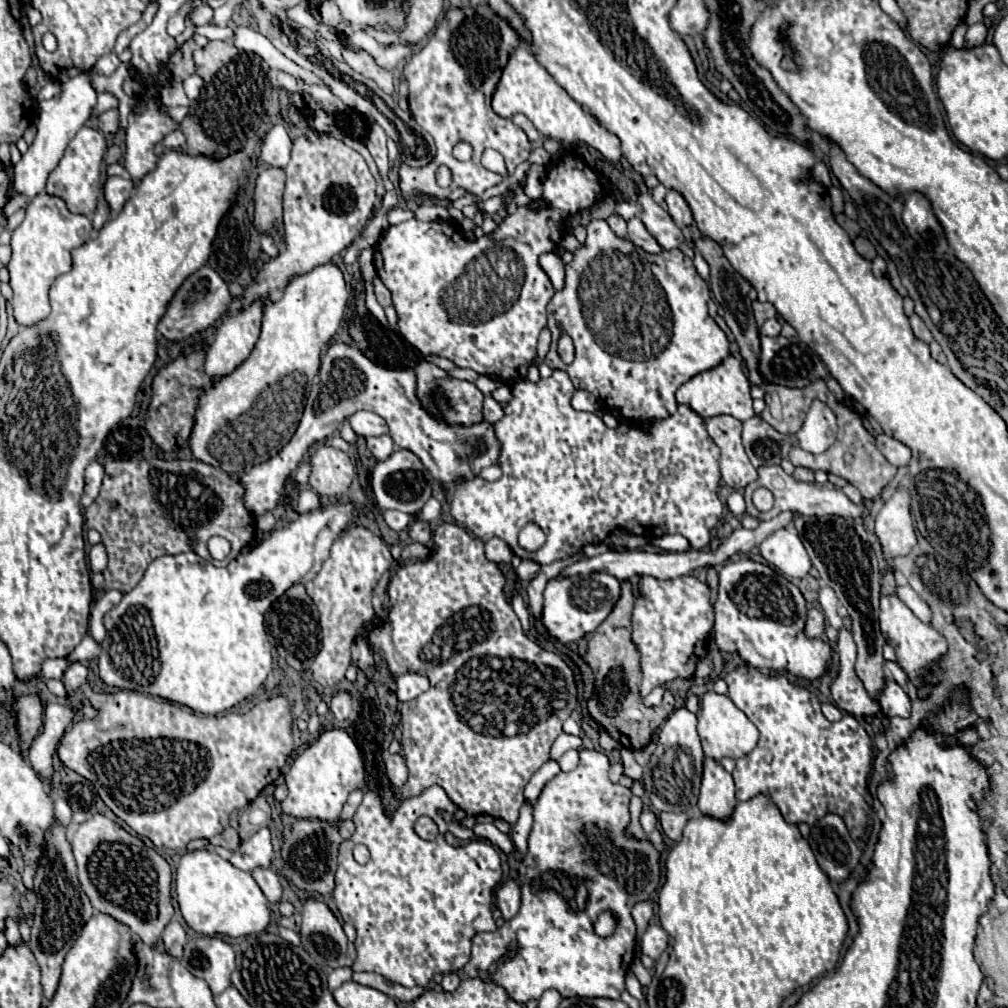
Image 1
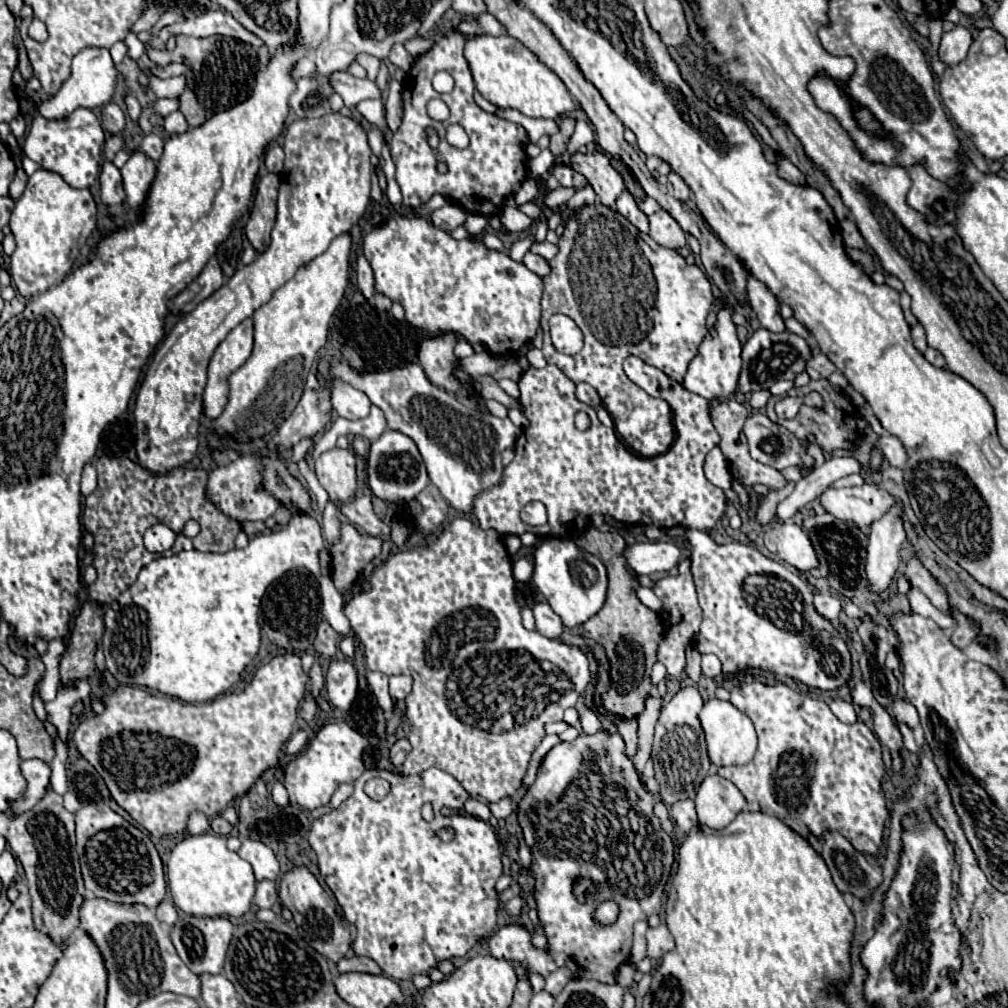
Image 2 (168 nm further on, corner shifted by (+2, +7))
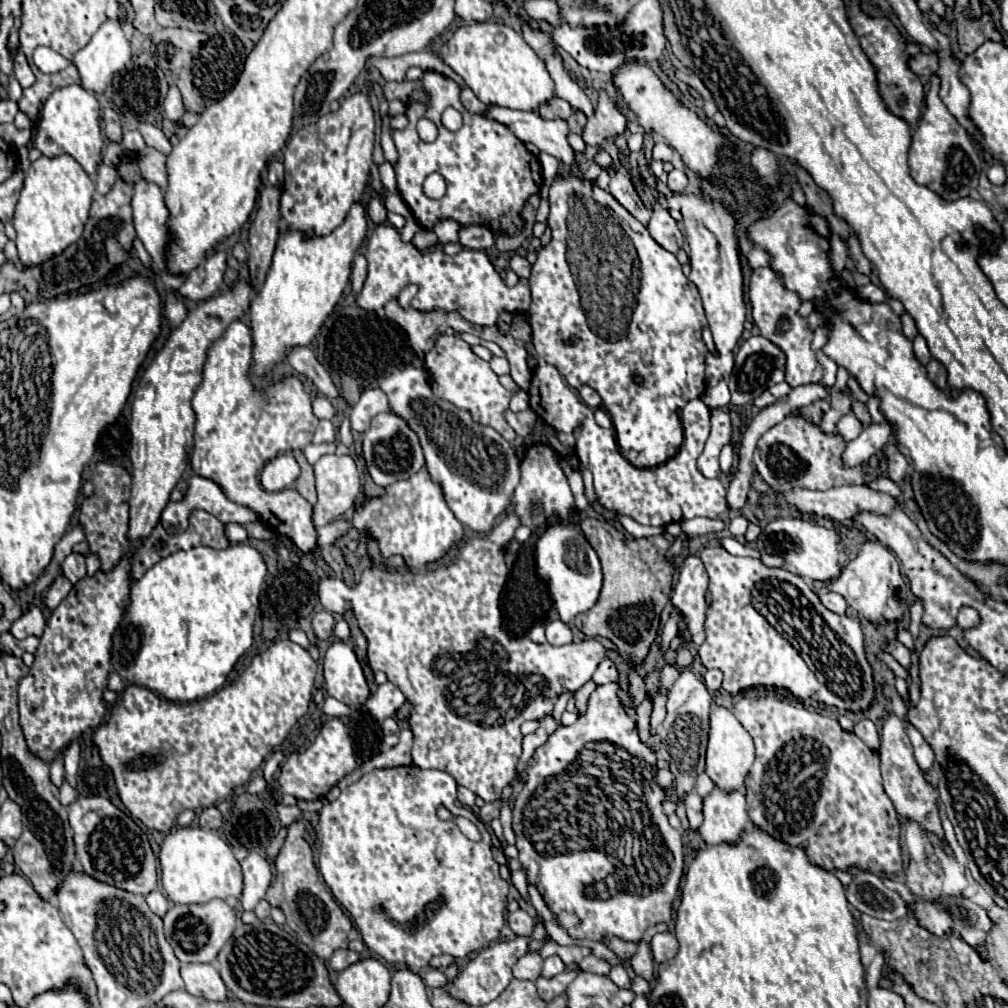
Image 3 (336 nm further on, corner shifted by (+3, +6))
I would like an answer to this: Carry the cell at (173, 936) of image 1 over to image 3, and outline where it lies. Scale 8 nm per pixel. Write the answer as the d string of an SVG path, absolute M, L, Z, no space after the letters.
M155 890L155 892L151 892L151 894L147 896L147 904L149 904L149 908L151 908L157 916L165 916L167 910L169 910L169 902L167 902L167 898L163 896L163 892L159 892L159 890Z

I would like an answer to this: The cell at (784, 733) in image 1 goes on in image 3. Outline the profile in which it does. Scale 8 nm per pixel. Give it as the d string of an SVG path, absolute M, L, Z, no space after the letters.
M775 696L739 698L733 714L755 740L755 764L745 778L747 788L747 814L761 830L791 844L805 846L813 864L825 870L861 868L873 874L895 874L903 870L899 846L899 820L893 802L883 790L879 772L879 756L857 738L845 732L831 716L807 710L801 702L787 702Z

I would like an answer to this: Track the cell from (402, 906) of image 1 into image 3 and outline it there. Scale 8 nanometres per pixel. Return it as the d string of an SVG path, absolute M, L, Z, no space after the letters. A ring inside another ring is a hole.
M399 766L399 768L383 768L383 770L373 770L369 774L363 774L363 778L345 788L341 792L341 796L331 802L325 804L323 810L319 812L319 820L317 820L317 838L319 838L319 872L325 878L325 884L331 888L335 900L351 914L357 930L361 932L361 938L369 950L369 954L373 954L377 960L383 960L387 964L393 964L395 968L409 968L409 970L421 970L429 966L429 960L433 956L441 956L441 954L451 954L453 958L467 958L473 952L485 948L489 942L497 940L499 930L505 924L505 904L507 904L507 892L509 892L509 884L505 880L501 880L499 876L499 864L493 858L491 852L491 834L485 828L485 824L467 808L457 806L457 780L441 770L421 770L417 766ZM445 806L451 810L451 814L457 816L465 816L469 818L481 832L481 842L473 842L469 840L459 826L455 824L455 820L441 820L437 816L437 808Z

